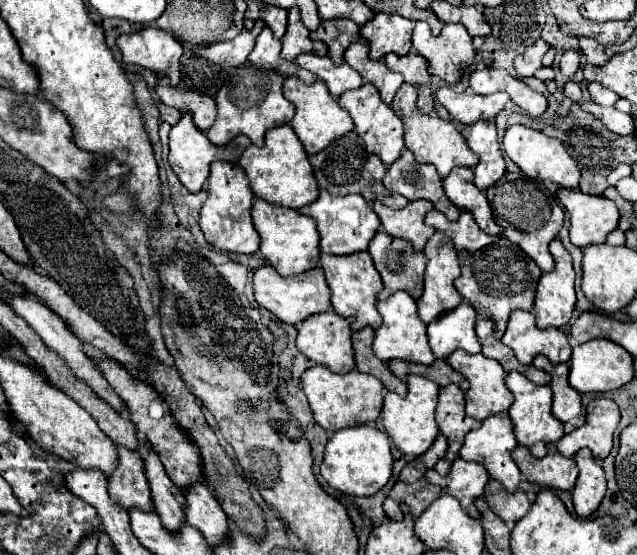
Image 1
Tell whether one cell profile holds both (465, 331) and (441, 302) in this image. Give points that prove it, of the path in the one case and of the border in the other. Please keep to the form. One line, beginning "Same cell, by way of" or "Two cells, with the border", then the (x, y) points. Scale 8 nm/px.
Two cells, with the border (426, 326), (429, 323), (431, 323), (433, 319), (436, 319), (441, 315), (447, 314), (449, 311), (452, 311), (455, 307), (458, 307), (464, 300)

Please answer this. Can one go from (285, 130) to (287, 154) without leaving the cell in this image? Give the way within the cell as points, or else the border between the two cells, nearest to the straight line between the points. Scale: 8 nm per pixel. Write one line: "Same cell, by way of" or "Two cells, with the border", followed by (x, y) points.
Same cell, by way of (290, 143)

